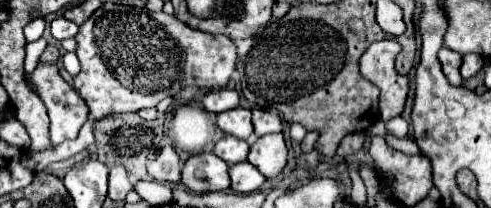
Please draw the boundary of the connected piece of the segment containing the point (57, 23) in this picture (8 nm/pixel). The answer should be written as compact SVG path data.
M58 16L52 20L52 36L56 40L66 40L66 38L74 38L78 32L78 26L70 20L66 20L64 16Z

